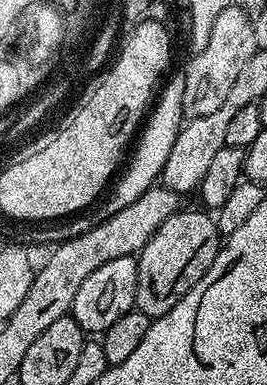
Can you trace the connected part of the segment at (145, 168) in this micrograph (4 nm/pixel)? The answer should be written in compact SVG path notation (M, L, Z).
M181 71L172 73L170 72L168 74L163 88L160 90L159 96L156 98L155 104L152 106L151 112L148 114L147 120L140 130L139 136L136 138L135 148L132 150L132 153L134 152L133 158L131 158L131 153L131 156L128 158L128 161L130 160L129 166L127 166L128 161L124 166L124 169L126 168L125 174L123 174L124 169L120 174L120 177L122 176L121 182L117 186L115 186L116 184L112 186L112 189L114 188L113 194L109 198L107 198L108 196L104 198L104 201L106 201L103 213L106 217L115 215L115 211L123 211L123 207L127 207L130 203L135 203L135 199L139 199L139 195L143 195L143 191L153 188L164 170L164 165L167 163L167 157L171 152L171 147L174 146L176 136L179 135L183 124L181 104L183 103L185 74Z

